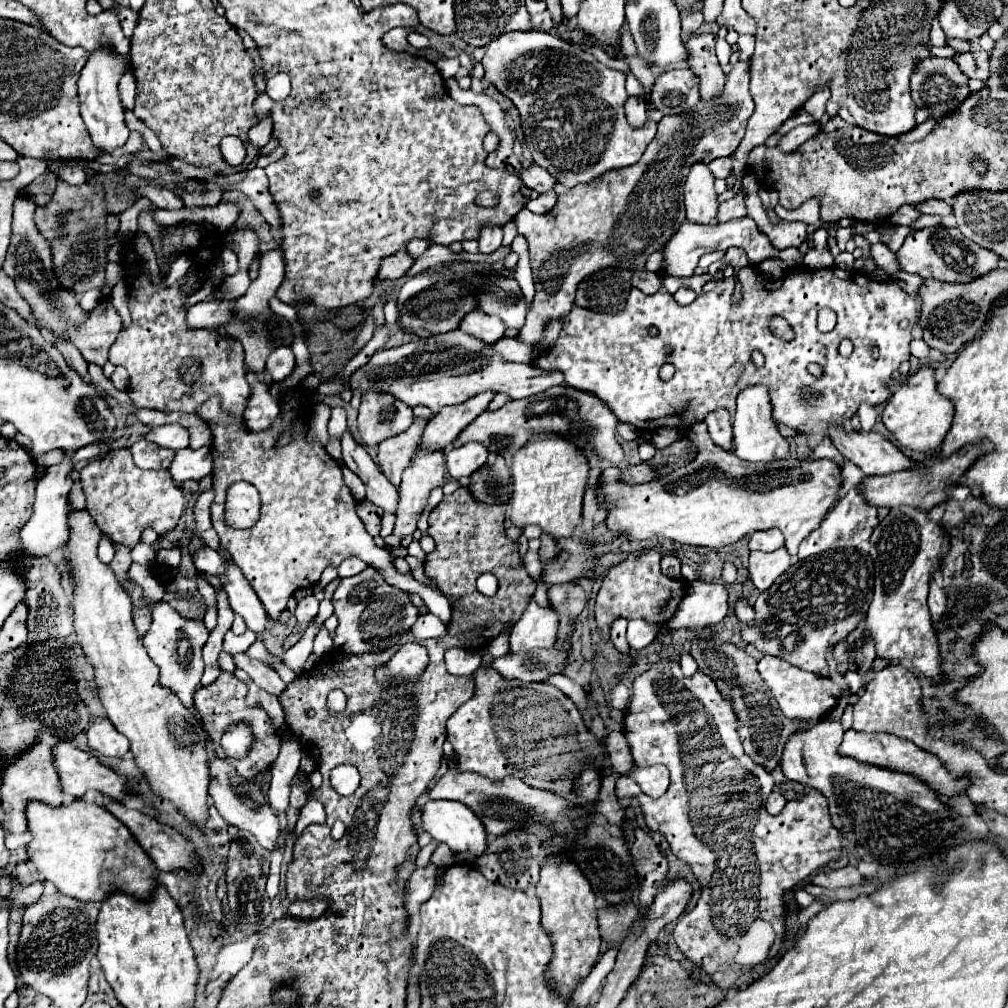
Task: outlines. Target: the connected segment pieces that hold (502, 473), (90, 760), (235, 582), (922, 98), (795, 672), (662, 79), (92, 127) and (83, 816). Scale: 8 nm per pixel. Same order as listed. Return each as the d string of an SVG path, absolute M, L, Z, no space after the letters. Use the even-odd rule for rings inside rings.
M497 457L493 465L485 465L471 475L469 489L479 501L499 503L509 499L509 493L511 493L509 479L511 479L511 473L503 457Z
M59 741L53 747L53 765L63 793L71 797L83 797L87 789L95 789L113 799L121 799L127 793L123 777L101 765L95 755L85 753L67 741Z
M231 565L225 575L219 577L223 583L223 589L229 595L229 605L231 609L241 615L247 623L247 627L255 633L265 633L267 627L267 613L263 603L259 601L257 593L249 587L249 581L241 575L237 565Z
M927 59L925 63L917 63L917 71L911 75L911 95L913 101L917 103L917 107L931 111L933 119L939 117L947 117L953 111L957 111L957 107L969 97L969 77L957 67L957 63L953 59Z
M765 655L759 661L759 673L761 673L763 681L769 685L771 693L773 693L773 699L777 701L781 713L785 717L789 717L789 719L803 721L805 729L811 729L813 725L817 725L819 719L823 719L823 715L831 707L835 707L836 702L842 695L842 689L838 685L835 685L829 677L793 667L791 663L783 661L783 659L777 659L777 657L771 657L771 655ZM805 677L809 679L809 683L807 683Z
M671 69L655 79L651 103L663 115L685 113L699 101L699 79L691 69Z
M101 43L87 59L79 77L79 99L81 99L81 117L91 133L93 143L99 149L113 151L123 145L129 137L129 129L123 121L123 105L119 97L119 79L127 73L127 59L115 51L113 45Z
M83 799L59 807L29 801L25 815L27 829L33 835L27 845L27 857L43 875L43 881L53 883L59 893L79 901L101 901L109 891L117 889L139 899L149 897L153 891L157 869L129 829L105 807Z

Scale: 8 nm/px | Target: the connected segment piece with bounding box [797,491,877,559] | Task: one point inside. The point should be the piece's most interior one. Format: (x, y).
(849, 521)

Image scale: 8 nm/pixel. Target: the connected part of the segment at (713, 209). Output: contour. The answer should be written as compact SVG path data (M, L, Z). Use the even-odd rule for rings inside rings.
M703 161L691 165L691 171L685 181L685 209L689 221L715 223L719 203L713 181L715 177L709 171L709 165L705 165Z

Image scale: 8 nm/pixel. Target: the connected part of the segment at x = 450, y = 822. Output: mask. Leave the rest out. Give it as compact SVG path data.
M427 801L421 809L425 831L443 841L455 853L483 855L489 849L487 831L481 819L463 803L457 801Z

